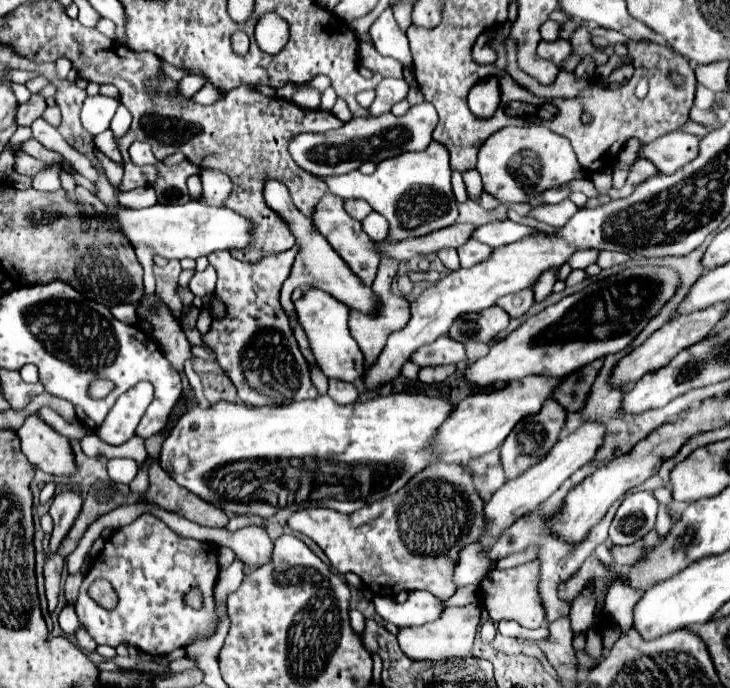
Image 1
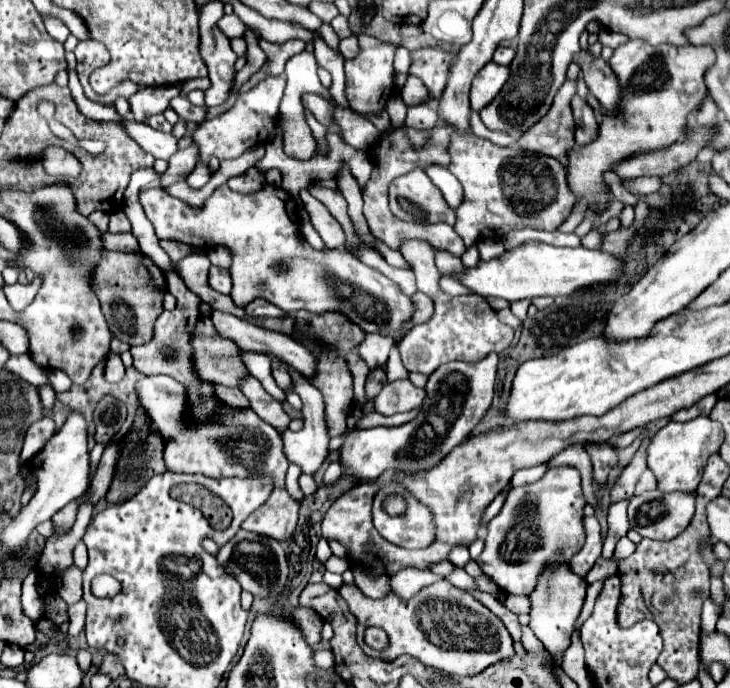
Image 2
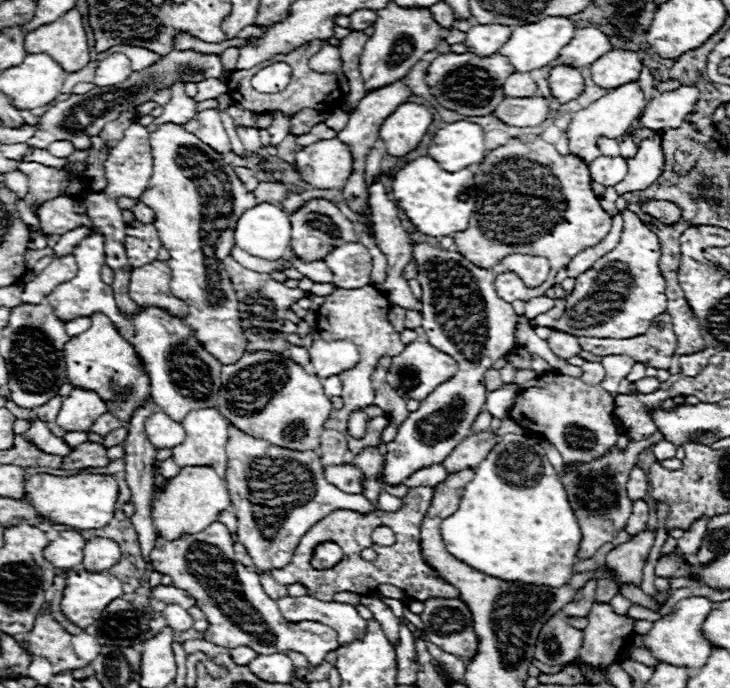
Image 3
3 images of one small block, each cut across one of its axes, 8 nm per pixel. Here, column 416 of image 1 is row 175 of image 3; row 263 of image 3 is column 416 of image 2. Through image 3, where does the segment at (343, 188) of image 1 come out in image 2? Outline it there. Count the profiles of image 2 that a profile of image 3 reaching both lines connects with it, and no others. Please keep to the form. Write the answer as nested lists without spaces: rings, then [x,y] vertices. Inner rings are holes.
[[[416,168],[390,184],[390,210],[404,222],[454,224],[454,210],[424,170]]]

